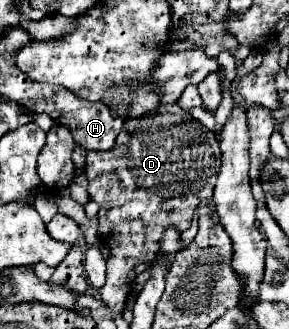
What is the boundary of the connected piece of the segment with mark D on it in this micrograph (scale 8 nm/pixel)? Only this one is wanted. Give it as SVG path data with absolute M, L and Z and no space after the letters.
M195 119L133 133L123 131L111 151L87 153L87 191L101 207L101 245L107 245L111 251L107 283L99 293L111 311L123 313L131 283L151 267L159 253L161 233L169 225L177 225L181 231L189 229L197 205L213 197L219 167L221 151L215 133Z

